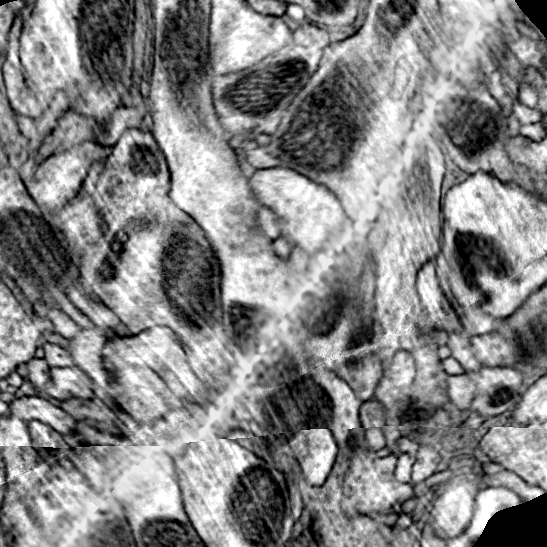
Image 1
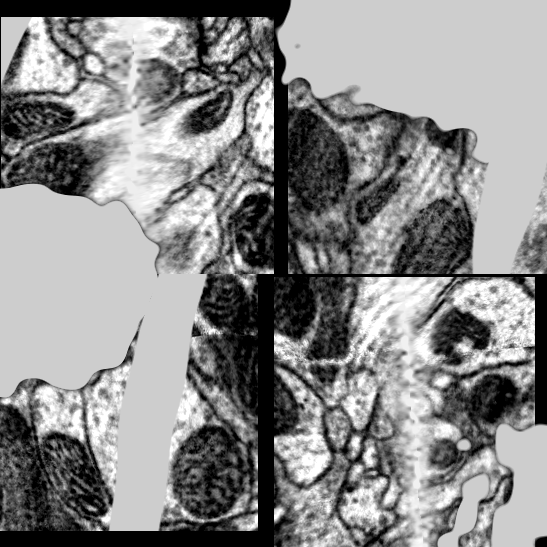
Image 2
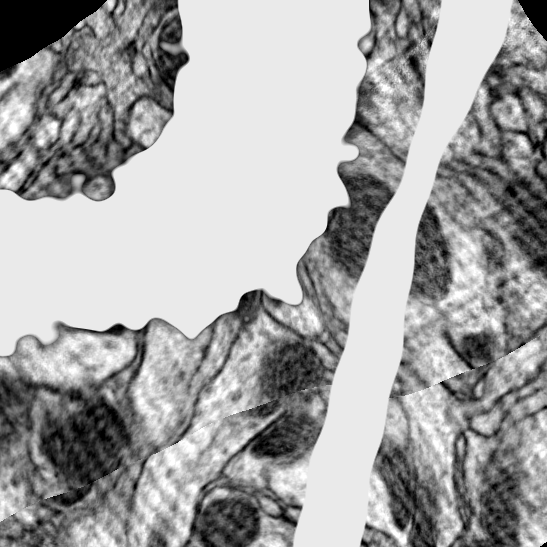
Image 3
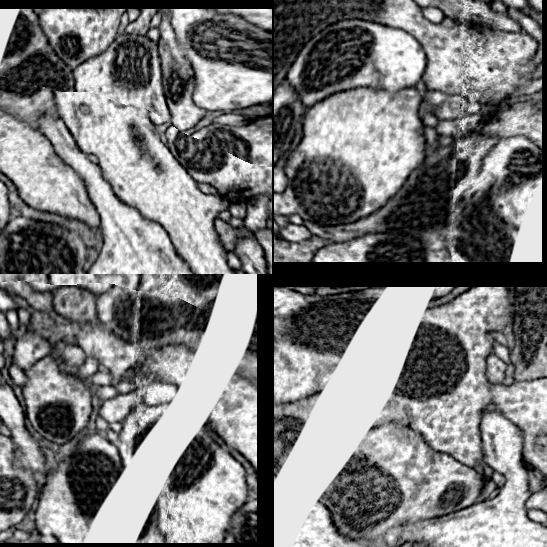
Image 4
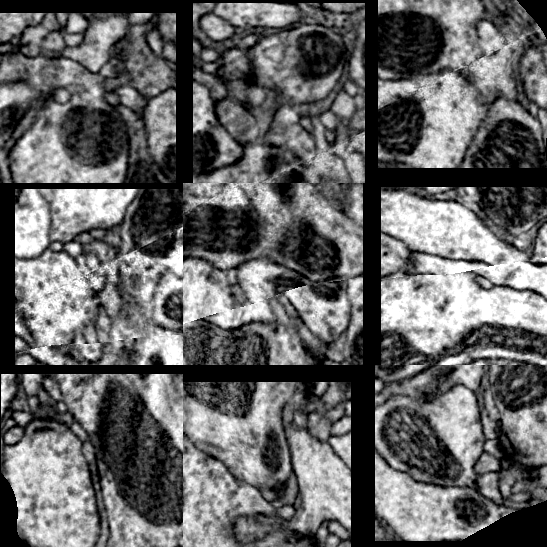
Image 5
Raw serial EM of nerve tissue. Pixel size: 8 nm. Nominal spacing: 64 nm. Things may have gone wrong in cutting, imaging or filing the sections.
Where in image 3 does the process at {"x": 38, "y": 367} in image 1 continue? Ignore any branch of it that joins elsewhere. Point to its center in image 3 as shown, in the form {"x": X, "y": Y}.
{"x": 533, "y": 109}

